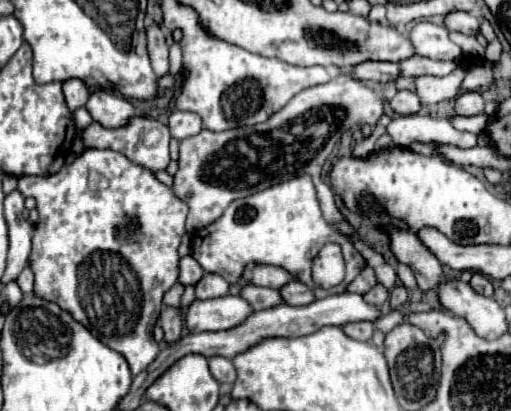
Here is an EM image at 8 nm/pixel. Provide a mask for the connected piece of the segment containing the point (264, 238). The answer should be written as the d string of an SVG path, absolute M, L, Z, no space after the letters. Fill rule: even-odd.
M301 175L295 179L283 181L279 185L267 187L265 191L259 191L255 195L231 201L231 205L215 223L207 225L193 237L191 255L207 273L221 275L229 283L237 283L245 267L251 263L283 267L285 271L291 271L295 279L299 279L301 283L307 283L307 287L313 289L317 299L329 297L333 293L345 293L349 283L365 267L365 259L349 243L349 239L337 233L333 227L329 227L329 223L323 219L319 201L315 197L315 187L309 175ZM331 241L343 249L343 255L347 261L347 279L345 279L345 285L339 285L329 293L325 289L319 289L313 283L311 265L319 249Z

